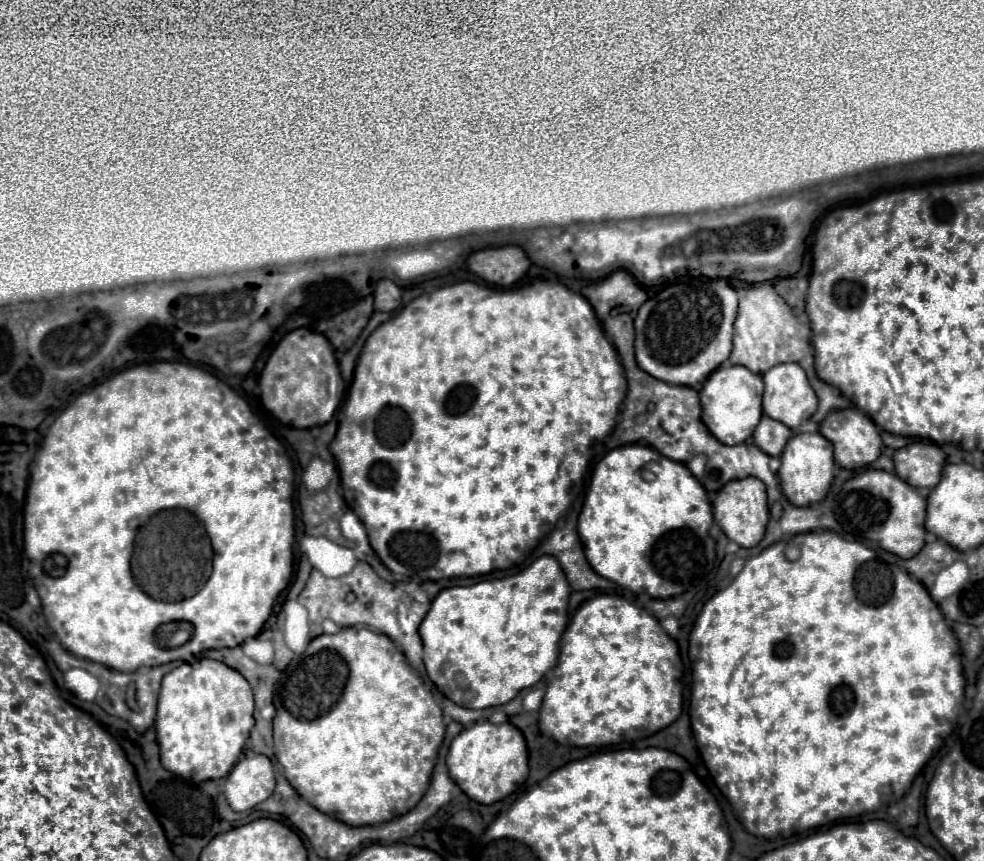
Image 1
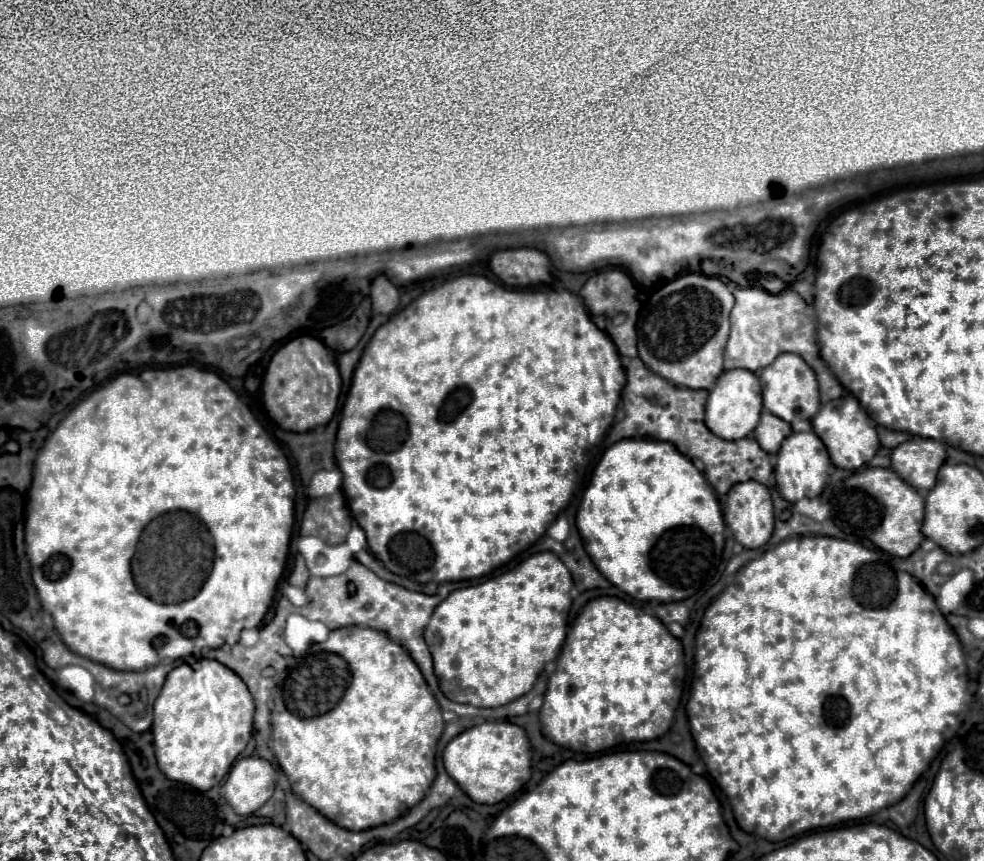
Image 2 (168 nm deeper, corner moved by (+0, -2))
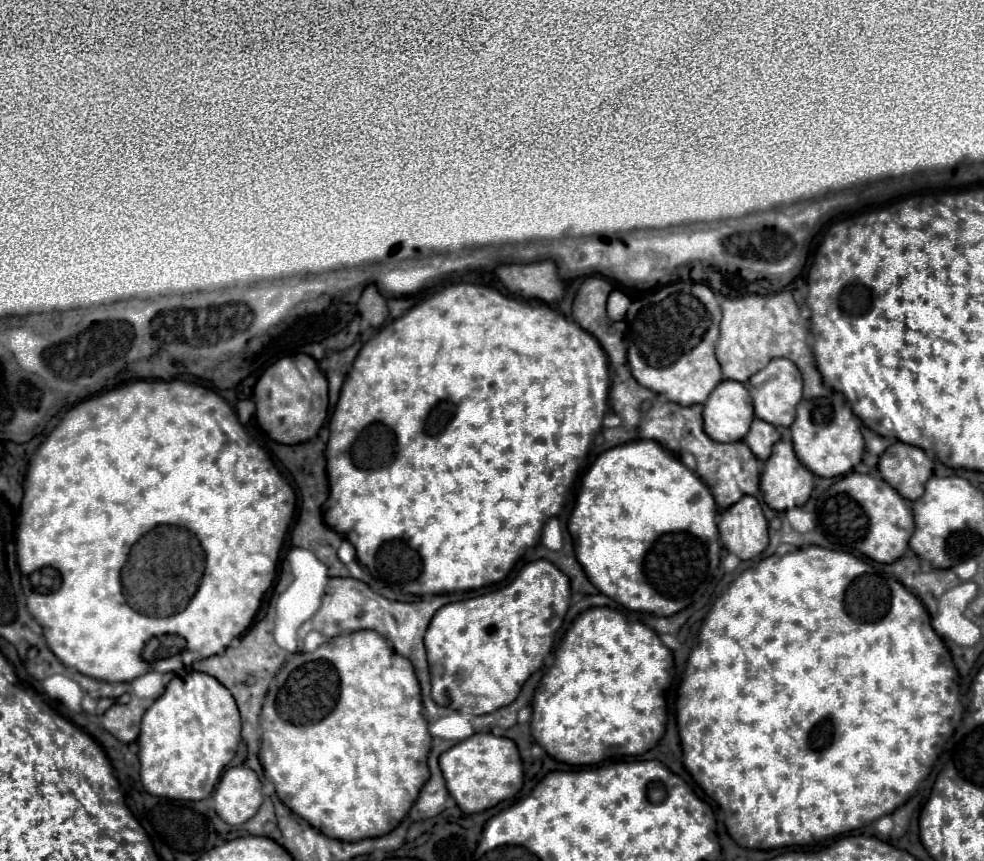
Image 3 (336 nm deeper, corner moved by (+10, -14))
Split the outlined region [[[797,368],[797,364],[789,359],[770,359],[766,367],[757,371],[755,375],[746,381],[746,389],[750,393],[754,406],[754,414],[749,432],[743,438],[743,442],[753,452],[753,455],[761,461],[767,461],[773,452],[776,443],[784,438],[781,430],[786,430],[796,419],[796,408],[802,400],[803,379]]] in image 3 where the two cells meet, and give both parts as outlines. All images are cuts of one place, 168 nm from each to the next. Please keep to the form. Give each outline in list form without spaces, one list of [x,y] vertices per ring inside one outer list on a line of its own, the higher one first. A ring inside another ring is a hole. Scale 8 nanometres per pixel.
[[[770,359],[766,367],[757,371],[746,381],[746,389],[750,393],[754,406],[755,417],[771,423],[775,428],[786,430],[796,419],[796,408],[802,400],[803,379],[797,364],[789,359]]]
[[[756,418],[753,419],[749,432],[742,441],[747,444],[757,459],[767,461],[773,452],[773,447],[784,438],[784,435],[779,433],[782,433],[781,429]]]

